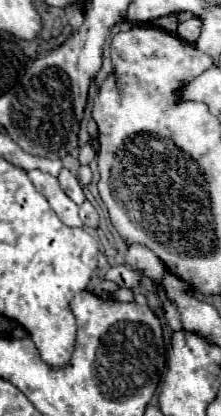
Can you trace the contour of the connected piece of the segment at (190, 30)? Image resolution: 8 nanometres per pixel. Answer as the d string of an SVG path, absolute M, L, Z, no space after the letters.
M191 18L191 20L185 20L185 22L179 22L177 26L177 36L187 42L187 44L195 44L197 38L199 38L199 30L201 28L201 20L199 18Z

